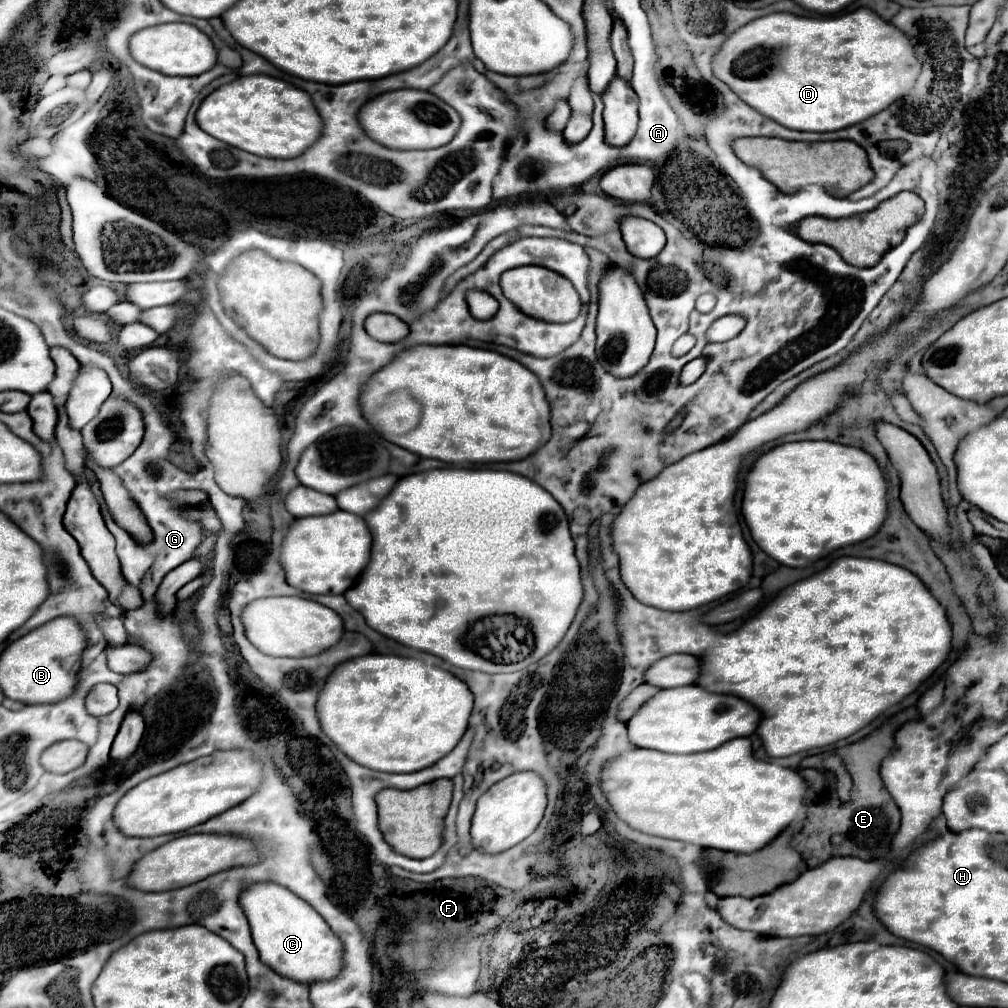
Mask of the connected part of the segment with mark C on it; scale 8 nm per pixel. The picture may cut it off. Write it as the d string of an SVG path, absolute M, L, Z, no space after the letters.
M254 884L240 894L240 906L250 922L260 958L276 974L300 984L334 980L344 970L342 940L330 930L326 920L302 898L278 884Z

